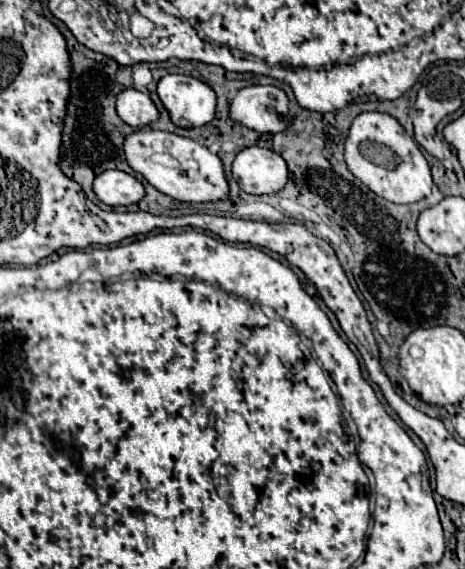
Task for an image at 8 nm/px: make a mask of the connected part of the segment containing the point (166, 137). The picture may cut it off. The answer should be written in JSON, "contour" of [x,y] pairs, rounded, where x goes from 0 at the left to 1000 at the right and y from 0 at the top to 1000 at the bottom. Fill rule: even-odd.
{"contour":[[[308,227],[286,234],[269,248],[273,286],[303,304],[325,325],[346,339],[398,353],[398,357],[441,357],[441,353],[492,353],[492,322],[484,311],[480,283],[454,269],[441,255],[359,230]]]}

